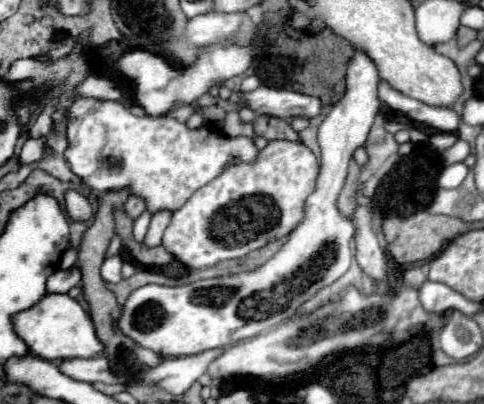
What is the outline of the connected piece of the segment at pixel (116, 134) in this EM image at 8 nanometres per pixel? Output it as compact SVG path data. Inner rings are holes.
M82 96L72 102L68 108L68 122L66 122L66 136L68 148L64 150L64 160L68 162L70 170L82 178L82 182L96 192L130 188L132 194L146 200L146 208L154 214L158 210L178 210L198 188L214 180L226 164L232 162L254 162L258 156L258 148L254 146L252 138L228 138L220 130L212 126L200 126L196 130L188 130L184 122L174 118L158 116L158 118L140 118L134 116L122 102L118 100L100 100Z

